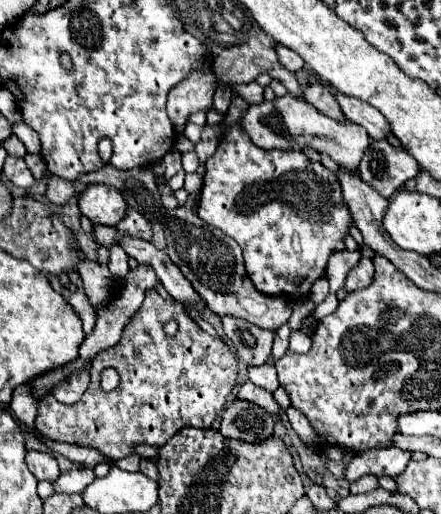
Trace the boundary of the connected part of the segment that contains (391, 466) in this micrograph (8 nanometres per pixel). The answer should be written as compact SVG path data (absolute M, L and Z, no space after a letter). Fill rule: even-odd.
M381 447L381 449L367 449L361 453L355 453L351 463L345 469L347 481L357 481L363 475L387 475L395 477L403 471L403 467L409 463L409 453L397 449L397 447Z

